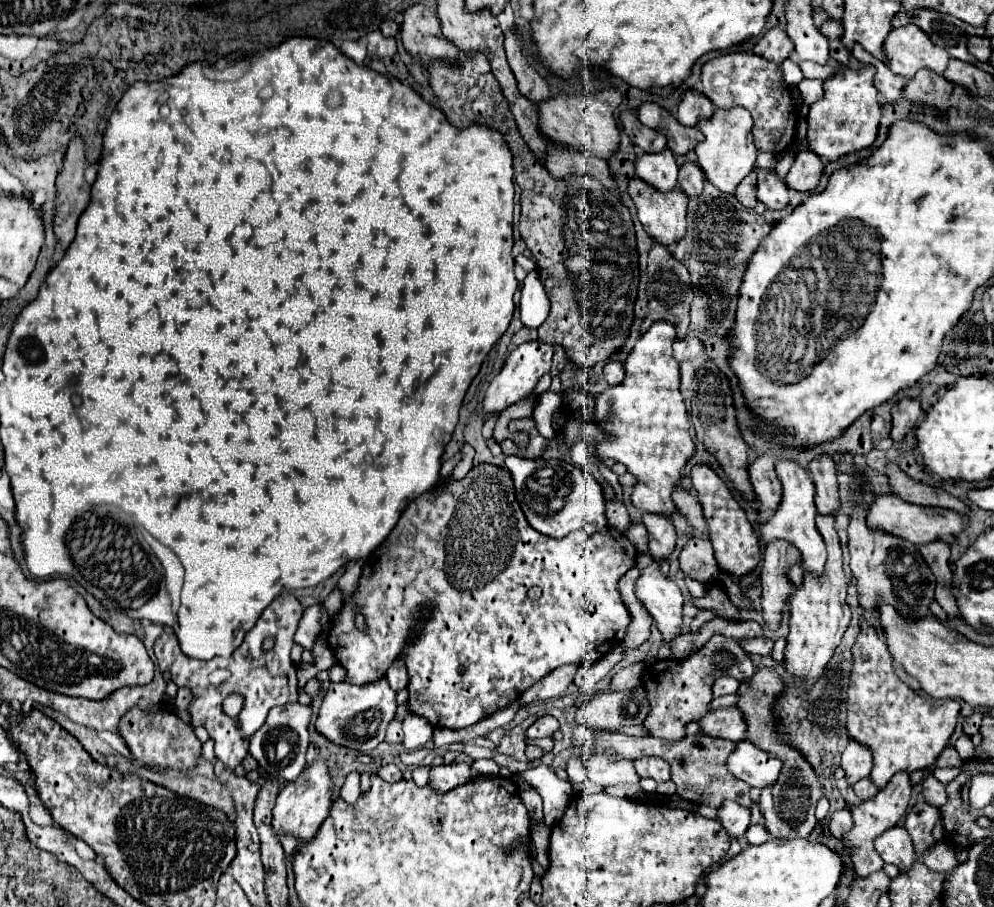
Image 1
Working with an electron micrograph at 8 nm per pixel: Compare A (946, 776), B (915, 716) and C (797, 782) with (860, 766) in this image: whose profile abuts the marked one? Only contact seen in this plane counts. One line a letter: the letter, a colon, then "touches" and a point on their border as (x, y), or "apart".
A: apart
B: touches (870, 751)
C: apart

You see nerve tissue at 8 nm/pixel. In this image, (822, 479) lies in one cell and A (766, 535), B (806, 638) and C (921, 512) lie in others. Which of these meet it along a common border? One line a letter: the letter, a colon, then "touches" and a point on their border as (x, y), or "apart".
A: touches (814, 490)
B: touches (826, 513)
C: apart

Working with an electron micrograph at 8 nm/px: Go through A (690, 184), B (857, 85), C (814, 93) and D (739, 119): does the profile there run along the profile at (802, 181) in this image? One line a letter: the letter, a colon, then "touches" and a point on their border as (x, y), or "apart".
A: apart
B: touches (817, 154)
C: apart
D: apart

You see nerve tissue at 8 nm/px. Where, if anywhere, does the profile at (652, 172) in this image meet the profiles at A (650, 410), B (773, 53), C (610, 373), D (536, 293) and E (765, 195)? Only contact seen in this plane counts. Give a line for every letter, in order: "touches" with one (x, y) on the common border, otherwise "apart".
A: apart
B: apart
C: apart
D: apart
E: apart

